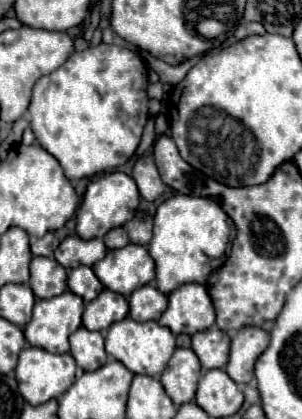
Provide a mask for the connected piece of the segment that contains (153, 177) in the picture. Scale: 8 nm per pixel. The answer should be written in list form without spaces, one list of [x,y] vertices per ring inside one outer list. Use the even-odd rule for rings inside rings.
[[[151,154],[137,158],[137,162],[133,166],[133,180],[137,182],[141,196],[149,202],[157,200],[165,190],[165,184],[157,172],[157,166],[155,166],[155,160]]]

